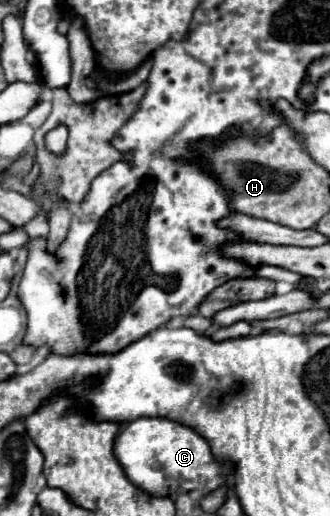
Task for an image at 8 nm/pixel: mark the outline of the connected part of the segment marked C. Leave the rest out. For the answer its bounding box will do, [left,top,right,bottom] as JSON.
[115,418,227,496]

